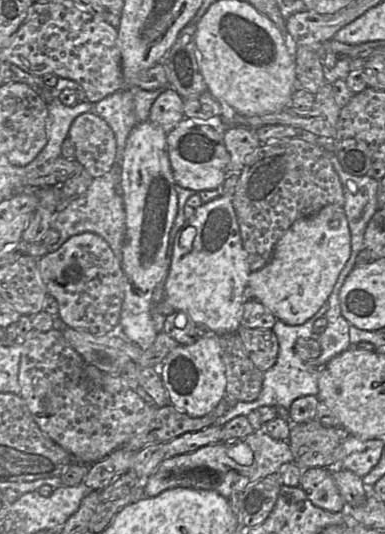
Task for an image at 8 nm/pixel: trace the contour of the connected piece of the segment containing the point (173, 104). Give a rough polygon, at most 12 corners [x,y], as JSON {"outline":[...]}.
{"outline":[[171,87],[153,102],[149,121],[168,133],[184,119],[184,99]]}

